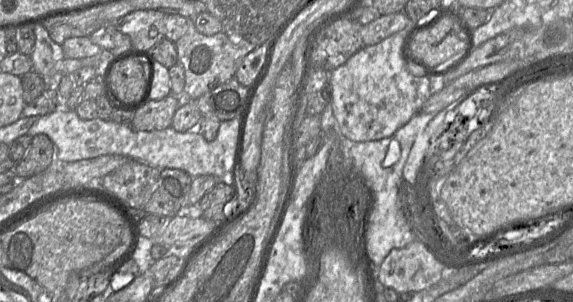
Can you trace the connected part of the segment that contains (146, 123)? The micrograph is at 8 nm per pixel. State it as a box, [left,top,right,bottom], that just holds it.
[131,94,185,131]

